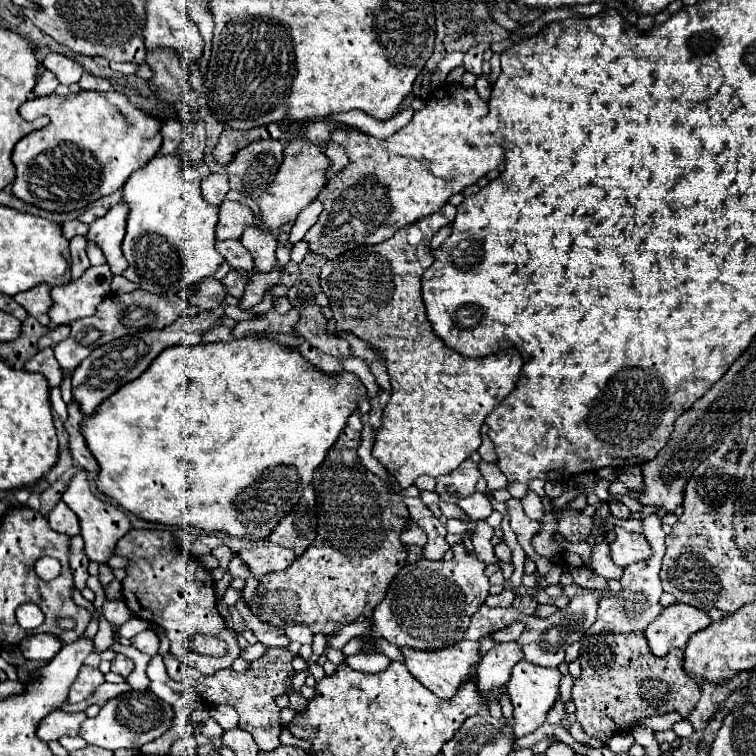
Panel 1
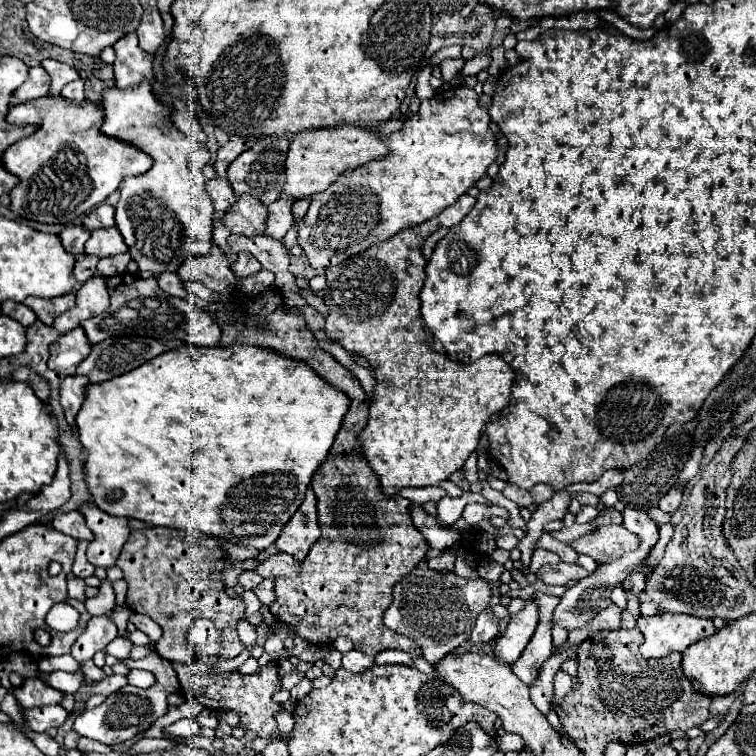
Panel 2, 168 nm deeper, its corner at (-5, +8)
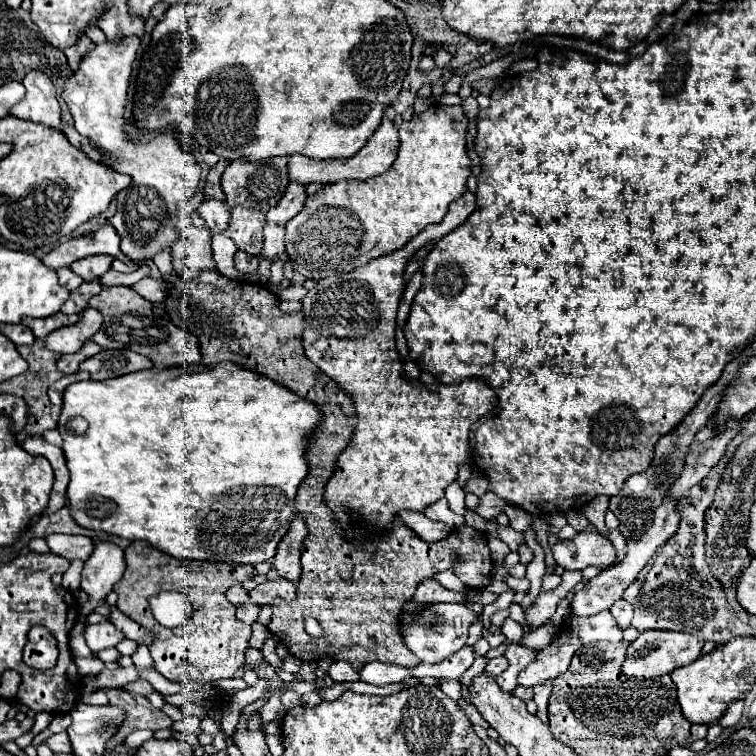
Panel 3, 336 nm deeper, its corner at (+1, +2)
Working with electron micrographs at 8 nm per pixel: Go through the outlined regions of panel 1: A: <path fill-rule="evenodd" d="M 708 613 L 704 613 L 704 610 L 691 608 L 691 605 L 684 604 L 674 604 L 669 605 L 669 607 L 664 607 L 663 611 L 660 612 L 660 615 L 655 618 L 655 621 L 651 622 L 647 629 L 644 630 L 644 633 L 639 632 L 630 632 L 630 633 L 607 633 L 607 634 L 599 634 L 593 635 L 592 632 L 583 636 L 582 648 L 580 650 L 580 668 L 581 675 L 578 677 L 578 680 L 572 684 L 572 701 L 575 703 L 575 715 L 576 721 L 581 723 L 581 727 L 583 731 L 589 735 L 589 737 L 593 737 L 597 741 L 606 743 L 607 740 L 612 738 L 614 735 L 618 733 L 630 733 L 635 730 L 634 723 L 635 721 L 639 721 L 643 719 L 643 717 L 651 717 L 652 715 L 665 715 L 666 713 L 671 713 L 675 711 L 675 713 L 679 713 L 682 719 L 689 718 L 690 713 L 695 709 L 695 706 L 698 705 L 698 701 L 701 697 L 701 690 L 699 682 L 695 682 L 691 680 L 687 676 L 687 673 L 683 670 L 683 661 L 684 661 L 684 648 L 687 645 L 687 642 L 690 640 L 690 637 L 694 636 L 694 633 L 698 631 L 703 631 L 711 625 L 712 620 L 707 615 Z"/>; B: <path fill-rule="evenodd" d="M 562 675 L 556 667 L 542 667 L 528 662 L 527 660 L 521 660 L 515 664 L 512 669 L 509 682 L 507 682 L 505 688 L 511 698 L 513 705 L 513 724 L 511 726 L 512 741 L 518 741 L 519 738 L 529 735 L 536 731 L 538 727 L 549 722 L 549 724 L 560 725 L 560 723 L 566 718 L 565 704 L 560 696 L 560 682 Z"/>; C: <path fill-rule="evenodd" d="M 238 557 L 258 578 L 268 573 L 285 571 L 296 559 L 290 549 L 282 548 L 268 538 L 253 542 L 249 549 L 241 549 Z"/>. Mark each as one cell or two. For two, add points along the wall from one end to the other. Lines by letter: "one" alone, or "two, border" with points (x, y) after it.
A: two, border (644, 633), (643, 636), (648, 650), (655, 656), (664, 656), (673, 648), (683, 649)
B: two, border (559, 696), (546, 712), (546, 721)
C: one

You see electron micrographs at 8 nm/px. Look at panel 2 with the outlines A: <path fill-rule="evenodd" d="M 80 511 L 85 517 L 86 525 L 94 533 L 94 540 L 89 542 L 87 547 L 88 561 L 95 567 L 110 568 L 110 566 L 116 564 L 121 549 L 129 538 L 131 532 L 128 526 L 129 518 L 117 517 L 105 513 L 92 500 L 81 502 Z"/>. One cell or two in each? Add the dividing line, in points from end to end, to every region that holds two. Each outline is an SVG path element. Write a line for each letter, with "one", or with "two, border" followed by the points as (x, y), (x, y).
A: one

